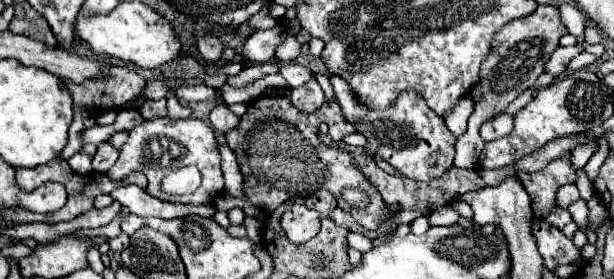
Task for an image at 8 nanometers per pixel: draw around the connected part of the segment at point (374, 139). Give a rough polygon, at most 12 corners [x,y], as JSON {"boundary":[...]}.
{"boundary":[[331,76],[343,118],[401,176],[439,178],[457,138],[423,96],[403,90],[385,110]]}

